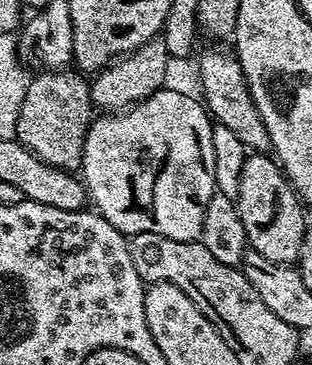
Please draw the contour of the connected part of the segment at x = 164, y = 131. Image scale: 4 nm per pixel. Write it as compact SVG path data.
M164 88L156 90L150 98L136 102L128 110L105 112L94 117L85 137L79 171L88 201L120 234L132 236L139 232L155 232L171 240L198 241L203 228L203 212L207 212L207 203L217 188L215 148L211 148L213 127L214 123L200 101Z

